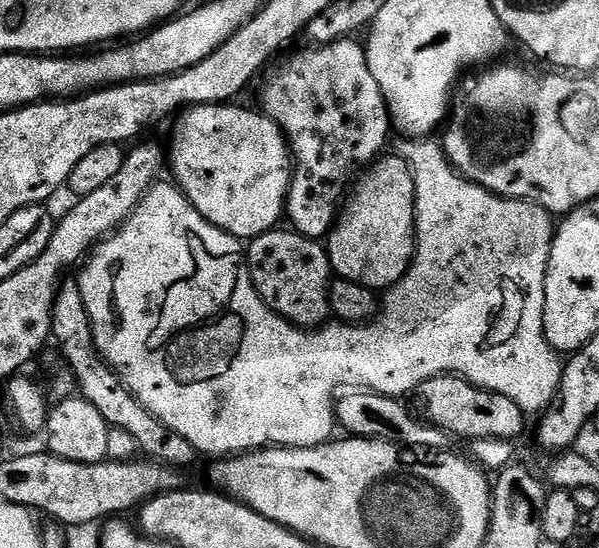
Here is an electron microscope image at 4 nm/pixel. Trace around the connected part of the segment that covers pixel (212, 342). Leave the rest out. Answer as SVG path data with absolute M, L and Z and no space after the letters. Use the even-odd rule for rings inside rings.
M407 139L402 142L404 145L397 149L398 156L402 157L411 169L411 174L415 177L415 231L417 234L417 244L415 247L415 260L411 262L407 268L407 274L396 285L392 285L390 289L382 294L381 304L374 318L365 325L345 325L342 323L327 323L322 327L314 329L301 329L298 325L293 325L286 321L284 317L279 317L263 300L259 297L259 292L255 290L255 284L251 281L251 272L245 264L245 249L241 244L240 238L229 235L225 231L221 231L217 227L213 227L208 221L197 212L190 203L187 202L187 196L180 193L174 184L156 183L152 185L151 190L144 195L141 203L131 212L131 216L111 234L110 237L99 242L94 249L91 250L86 258L85 264L82 266L83 274L78 274L77 280L81 287L81 295L85 299L85 307L89 311L89 319L91 326L95 332L95 345L99 349L99 354L103 356L104 361L119 374L119 380L126 385L134 397L147 408L161 423L165 423L177 435L181 435L189 443L193 443L193 447L200 454L208 453L211 459L223 459L228 455L238 455L246 453L253 449L265 449L268 447L282 447L284 449L308 449L309 447L317 447L324 444L325 436L323 437L323 425L332 424L333 414L337 404L337 394L340 391L370 391L372 393L380 393L386 397L397 397L400 399L414 394L415 388L421 383L425 383L434 377L444 375L454 375L463 377L466 381L477 386L479 389L488 389L491 393L501 395L505 399L509 399L515 404L516 410L520 414L535 413L534 415L542 414L543 410L552 408L556 404L559 396L559 384L563 378L564 362L561 360L560 354L556 353L551 345L548 344L543 334L543 308L545 307L545 279L547 278L547 264L551 258L551 242L553 240L553 217L547 210L542 209L540 205L536 205L534 201L515 201L511 197L498 197L496 193L489 192L488 189L482 189L480 185L474 185L471 181L466 181L461 174L456 173L451 165L447 162L447 157L444 156L438 144L430 145L432 142L427 139Z

